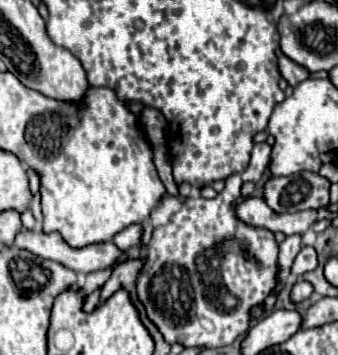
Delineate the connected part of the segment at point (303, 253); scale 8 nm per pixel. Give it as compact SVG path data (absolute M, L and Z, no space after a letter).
M304 246L300 252L298 252L298 256L296 256L296 260L294 260L294 264L292 264L292 268L290 268L290 272L294 274L294 276L302 276L302 274L306 274L306 272L310 272L310 270L314 270L318 266L318 260L316 260L316 250L312 248L312 246Z

